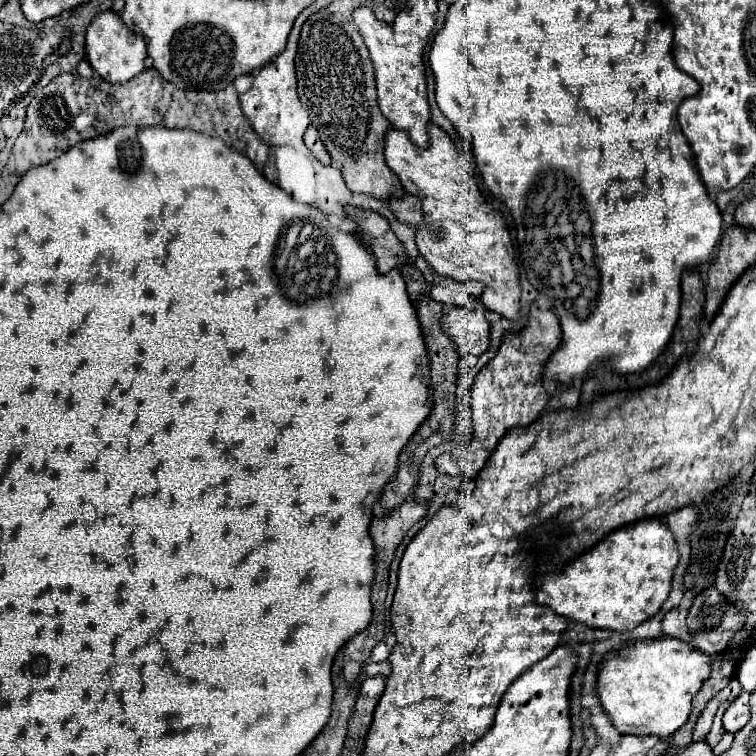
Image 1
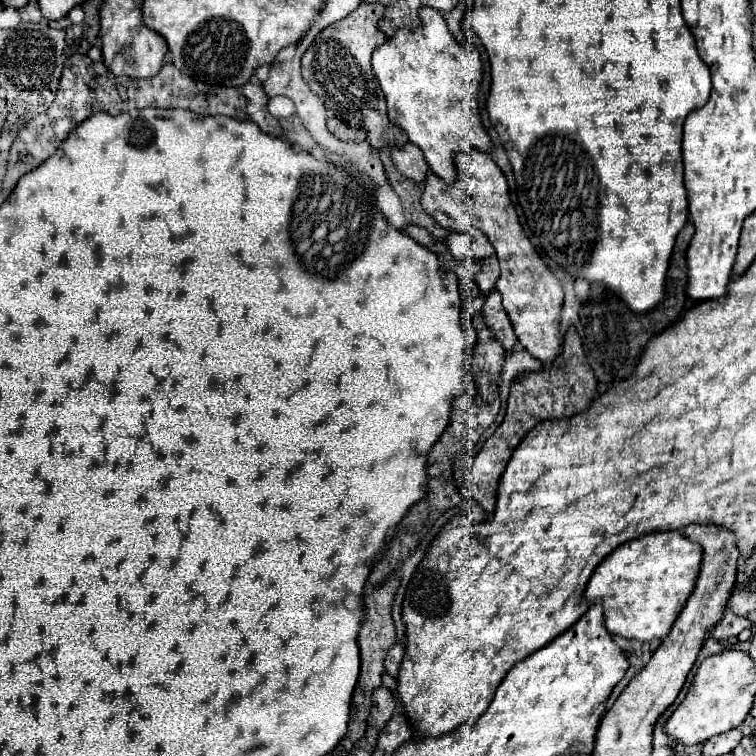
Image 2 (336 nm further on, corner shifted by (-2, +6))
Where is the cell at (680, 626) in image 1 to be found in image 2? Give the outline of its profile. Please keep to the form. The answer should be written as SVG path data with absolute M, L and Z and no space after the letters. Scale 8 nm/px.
M730 609L722 615L722 619L712 627L710 635L716 639L716 641L726 641L734 635L738 635L742 629L750 627L750 621L746 617L736 617Z

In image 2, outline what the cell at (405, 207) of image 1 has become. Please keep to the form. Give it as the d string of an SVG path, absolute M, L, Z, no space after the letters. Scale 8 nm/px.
M406 143L404 147L392 147L390 149L390 155L392 155L392 161L396 165L396 169L408 177L410 181L422 185L424 183L424 177L426 177L426 171L428 171L428 165L424 161L424 155L422 151L414 145L414 143Z

